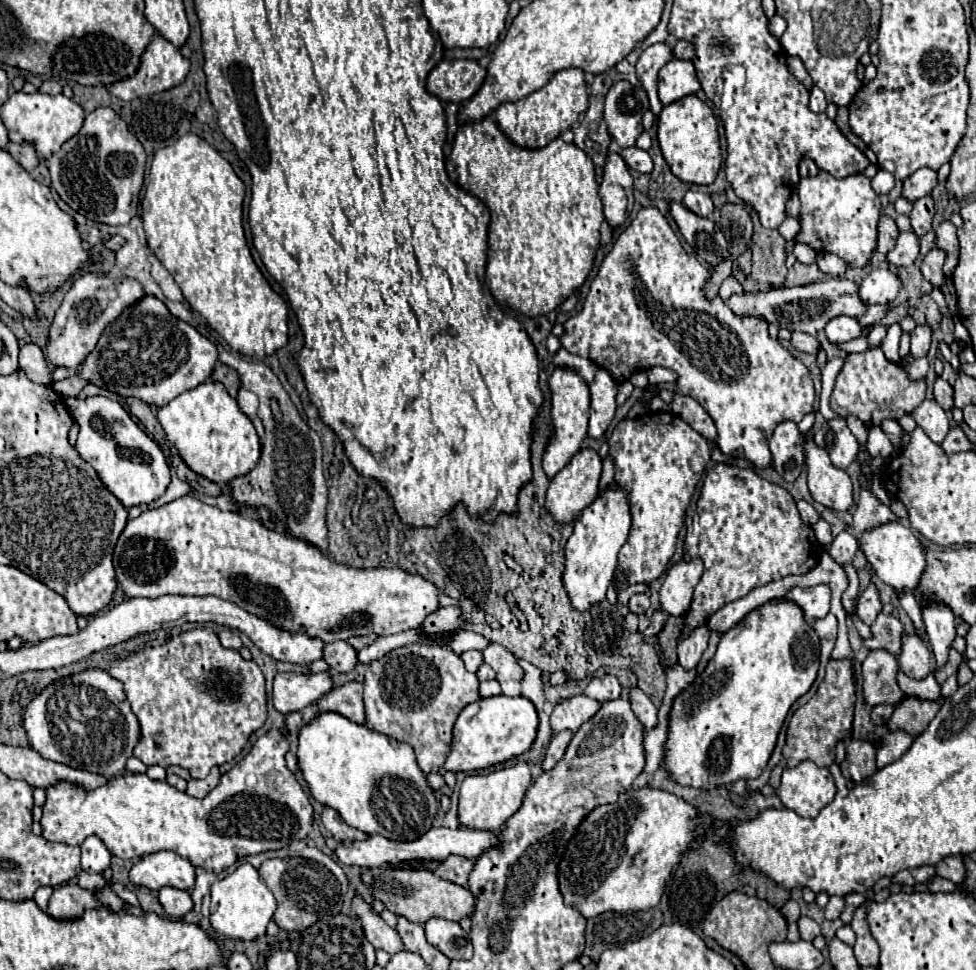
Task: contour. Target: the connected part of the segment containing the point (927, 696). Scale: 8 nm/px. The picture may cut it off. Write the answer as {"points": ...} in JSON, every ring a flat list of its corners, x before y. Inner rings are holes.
{"points":[[899,672,897,682,907,696,915,696,915,698,921,698,921,700,939,700,939,696,941,696,941,686,939,686,933,672,927,678,921,678,921,680,907,678,903,672]]}

